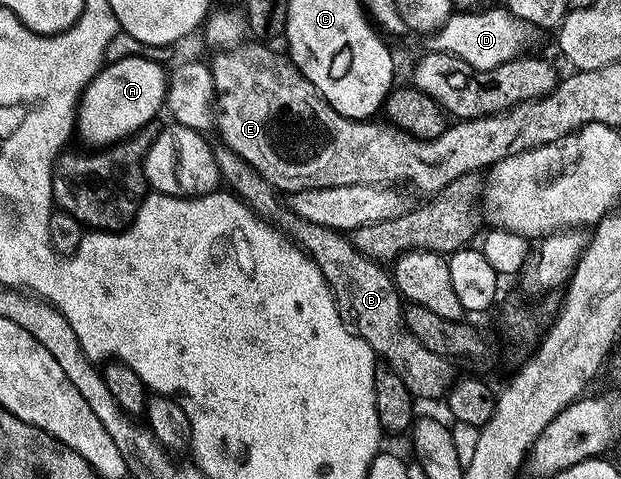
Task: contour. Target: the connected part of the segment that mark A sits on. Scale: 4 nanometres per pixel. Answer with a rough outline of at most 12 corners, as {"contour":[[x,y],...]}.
{"contour":[[142,56],[106,63],[81,93],[76,135],[118,143],[152,123],[168,75]]}

